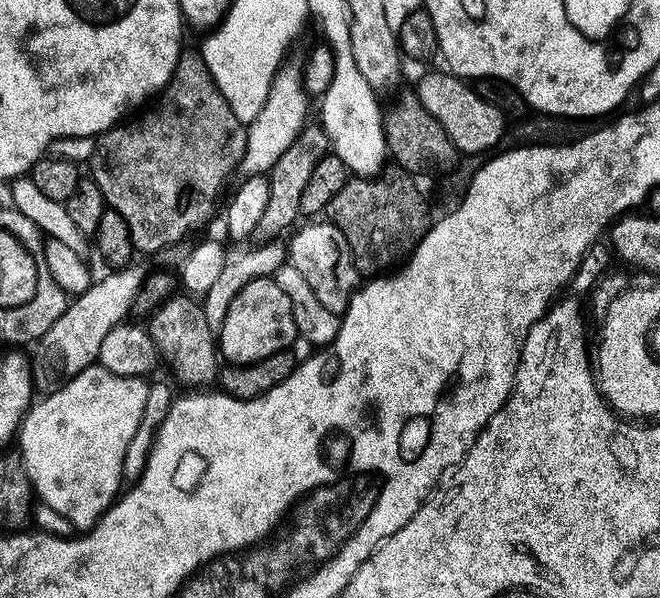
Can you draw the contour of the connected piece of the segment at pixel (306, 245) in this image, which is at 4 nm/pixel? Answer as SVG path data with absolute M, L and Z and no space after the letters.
M300 226L295 229L292 238L290 264L296 267L296 272L304 279L305 286L312 291L313 298L325 308L323 311L333 317L343 317L361 287L362 277L356 269L356 263L350 254L350 246L342 230L331 226L325 226L325 228Z

